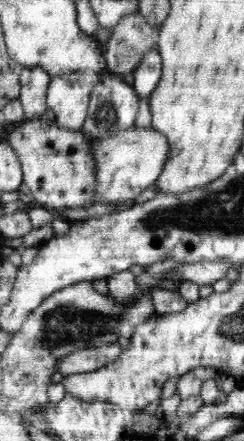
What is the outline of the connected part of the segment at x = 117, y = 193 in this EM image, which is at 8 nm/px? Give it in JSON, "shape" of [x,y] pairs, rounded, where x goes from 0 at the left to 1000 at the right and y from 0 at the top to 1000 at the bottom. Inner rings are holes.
{"shape":[[[549,288],[381,320],[381,363],[398,365],[398,460],[504,460],[570,447],[635,417],[680,370],[693,329],[643,297]]]}

